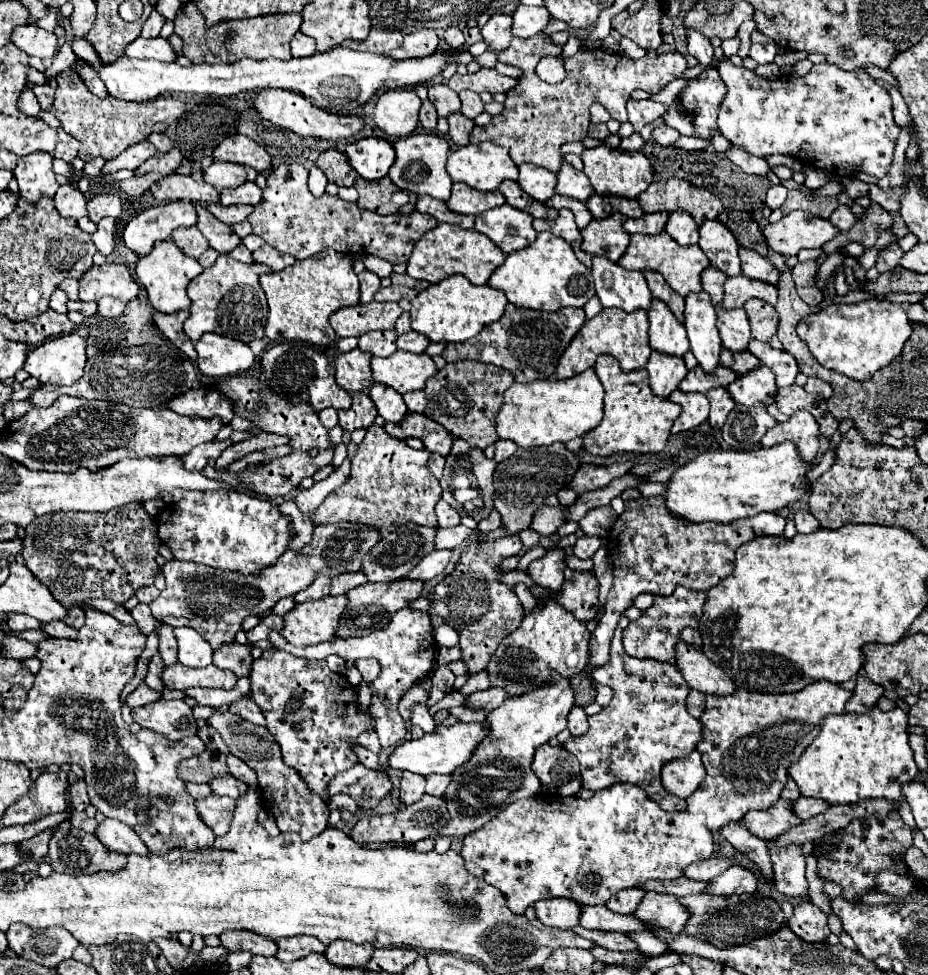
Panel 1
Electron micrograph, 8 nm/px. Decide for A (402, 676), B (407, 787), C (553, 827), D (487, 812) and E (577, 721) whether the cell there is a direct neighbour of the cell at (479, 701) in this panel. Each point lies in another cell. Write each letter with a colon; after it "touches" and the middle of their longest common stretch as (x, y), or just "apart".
A: apart
B: apart
C: apart
D: touches (499, 705)
E: apart

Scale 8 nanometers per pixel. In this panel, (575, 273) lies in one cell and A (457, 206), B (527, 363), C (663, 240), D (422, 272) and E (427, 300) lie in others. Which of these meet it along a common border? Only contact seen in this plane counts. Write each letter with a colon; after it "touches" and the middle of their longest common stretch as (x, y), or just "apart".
A: apart
B: touches (543, 310)
C: apart
D: touches (496, 268)
E: touches (499, 289)

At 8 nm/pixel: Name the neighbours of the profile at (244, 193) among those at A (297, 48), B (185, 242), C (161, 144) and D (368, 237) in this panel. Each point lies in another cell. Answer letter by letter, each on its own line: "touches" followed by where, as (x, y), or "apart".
A: apart
B: apart
C: apart
D: touches (261, 198)

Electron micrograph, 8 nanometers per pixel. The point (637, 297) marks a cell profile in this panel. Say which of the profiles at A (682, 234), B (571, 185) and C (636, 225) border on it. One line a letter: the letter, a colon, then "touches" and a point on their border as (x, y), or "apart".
A: apart
B: apart
C: apart

